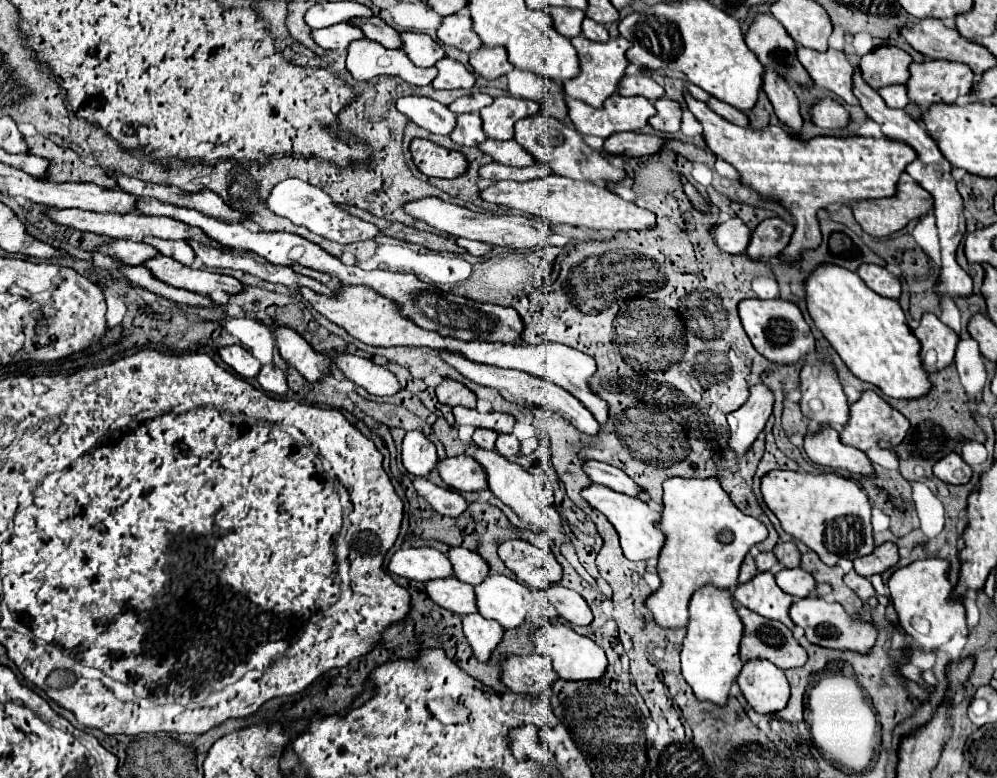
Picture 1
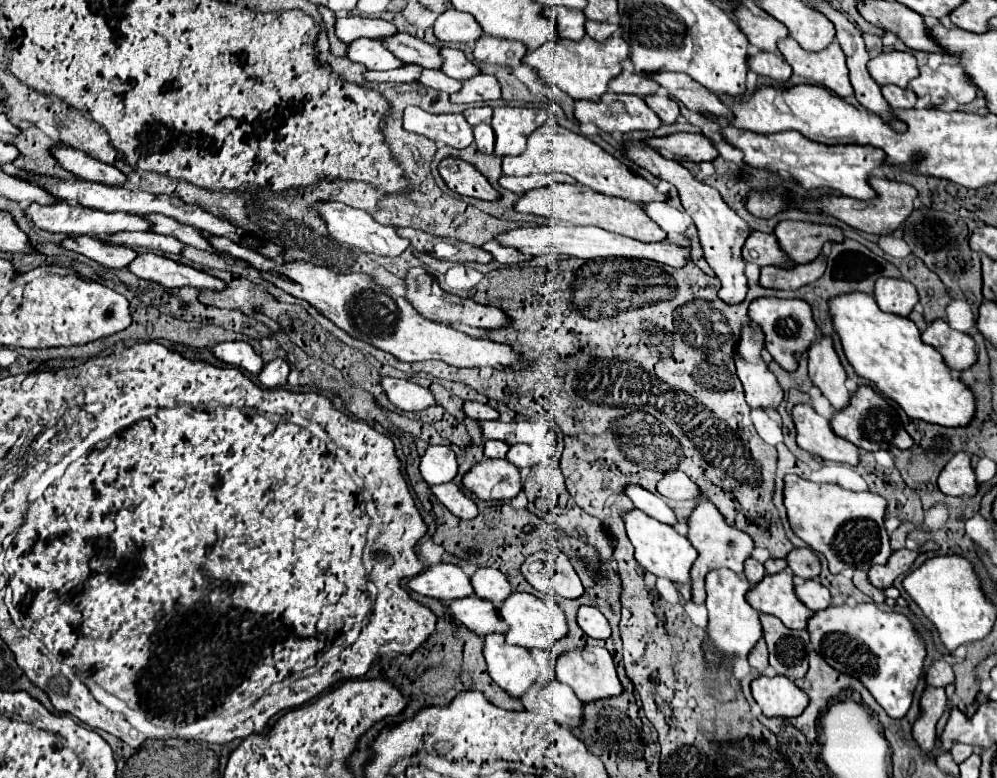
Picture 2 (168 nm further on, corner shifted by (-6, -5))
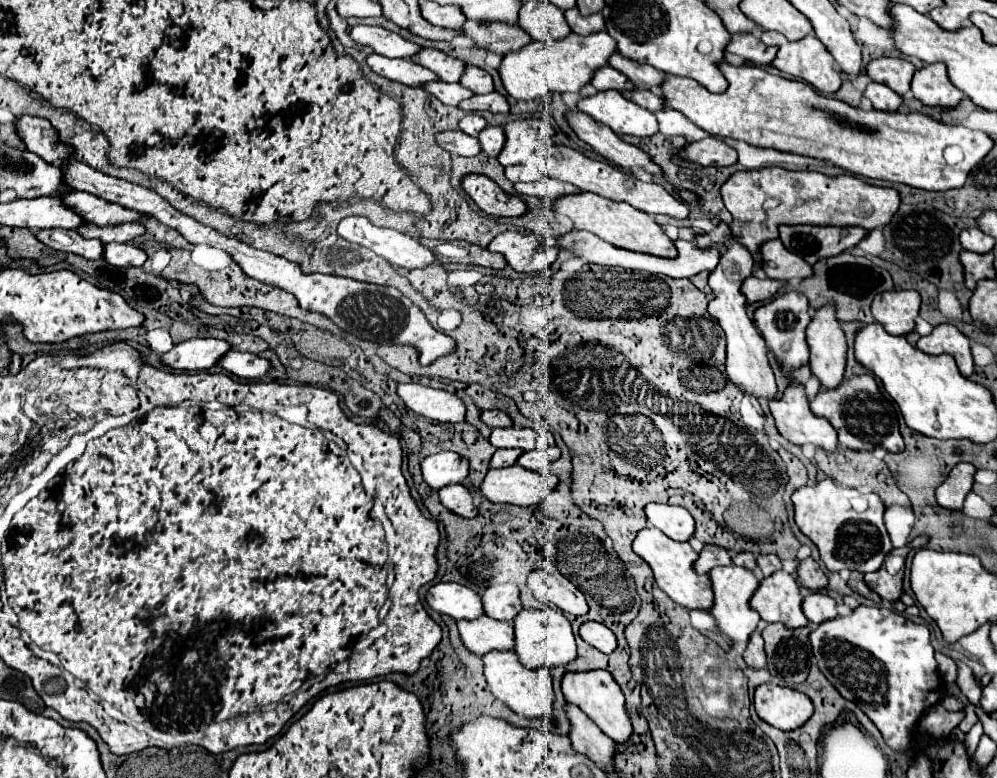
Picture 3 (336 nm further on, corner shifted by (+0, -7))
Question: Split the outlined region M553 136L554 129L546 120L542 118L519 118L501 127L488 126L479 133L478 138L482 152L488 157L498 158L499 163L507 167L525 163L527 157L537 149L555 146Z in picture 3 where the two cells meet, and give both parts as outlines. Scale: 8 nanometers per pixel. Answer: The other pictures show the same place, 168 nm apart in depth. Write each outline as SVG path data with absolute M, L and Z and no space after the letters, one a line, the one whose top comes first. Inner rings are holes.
M519 118L504 125L506 146L498 160L507 167L525 163L527 157L537 149L555 146L554 129L542 118Z
M488 126L479 133L478 138L481 143L482 152L487 154L488 157L498 158L503 146L506 146L504 126Z

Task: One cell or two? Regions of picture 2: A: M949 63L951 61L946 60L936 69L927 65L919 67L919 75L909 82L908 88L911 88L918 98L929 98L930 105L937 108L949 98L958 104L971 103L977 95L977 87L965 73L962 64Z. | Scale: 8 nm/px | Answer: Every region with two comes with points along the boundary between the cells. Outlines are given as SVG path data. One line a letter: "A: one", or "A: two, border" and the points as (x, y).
A: one

